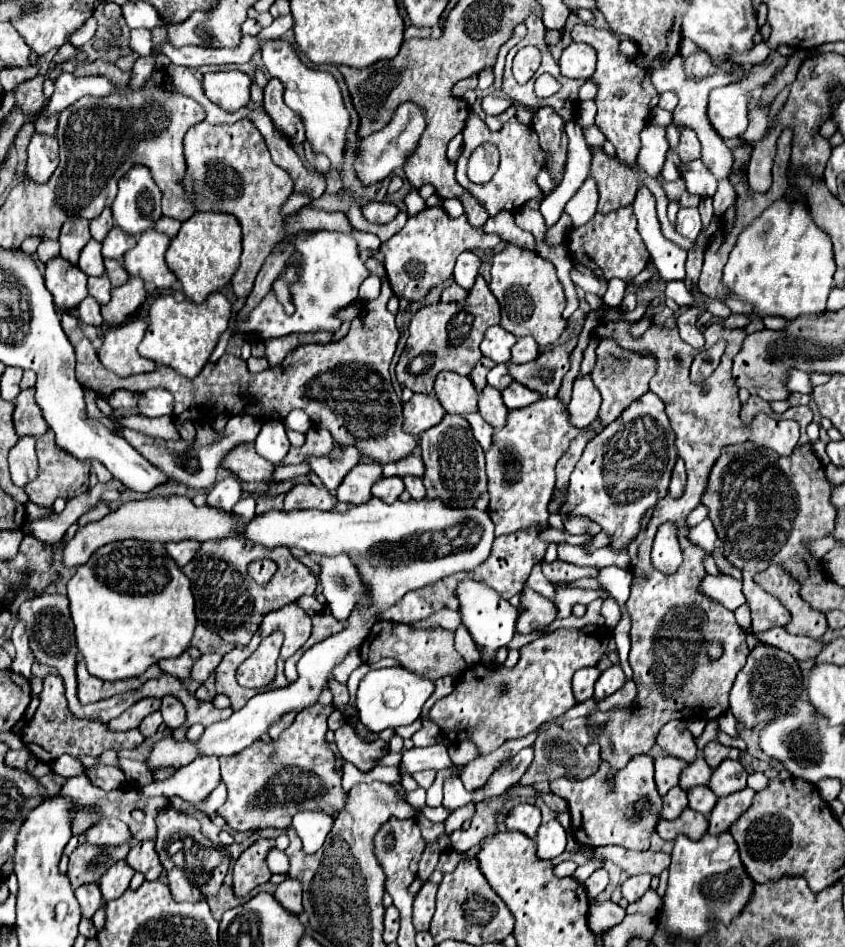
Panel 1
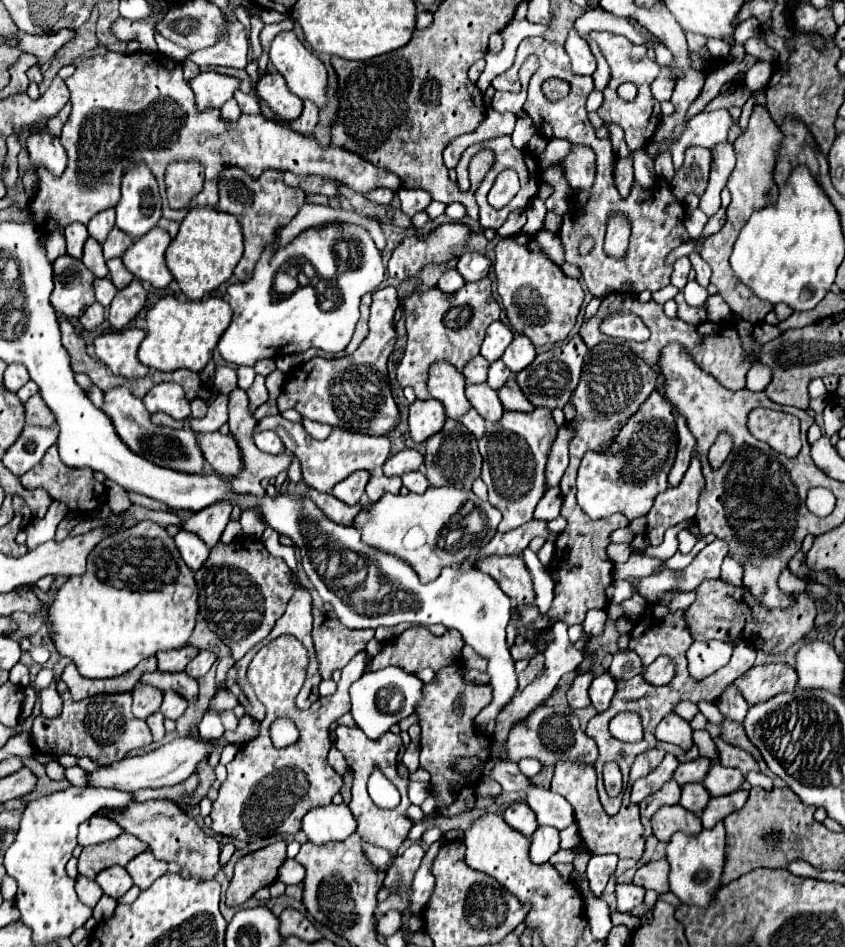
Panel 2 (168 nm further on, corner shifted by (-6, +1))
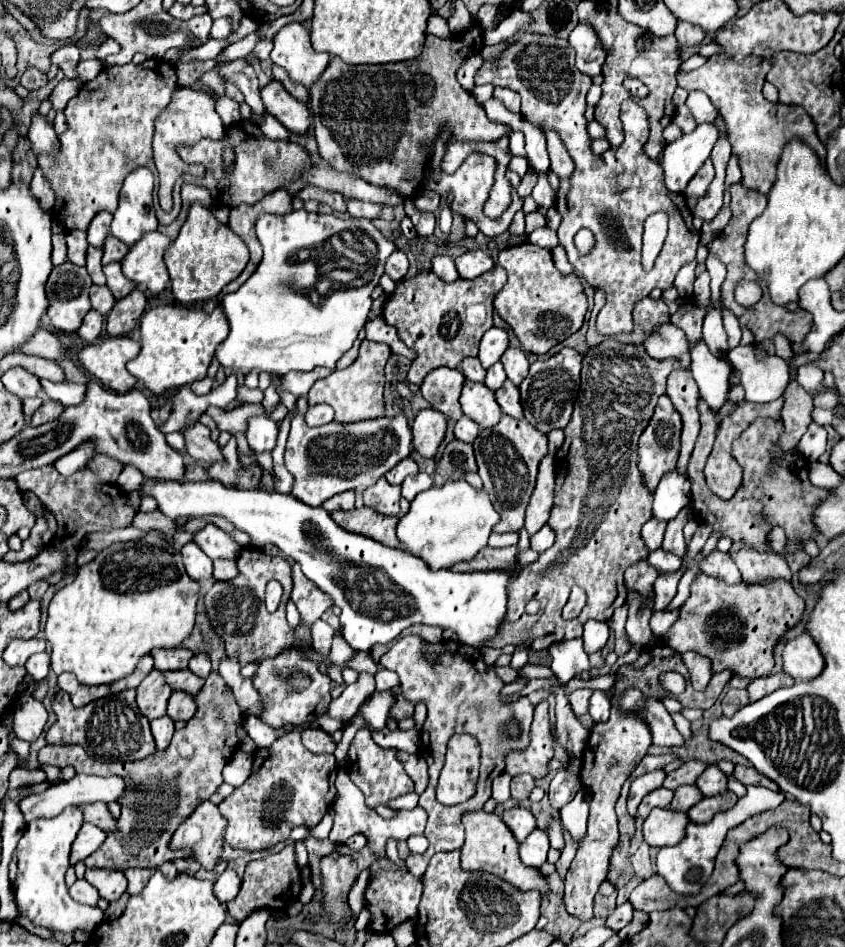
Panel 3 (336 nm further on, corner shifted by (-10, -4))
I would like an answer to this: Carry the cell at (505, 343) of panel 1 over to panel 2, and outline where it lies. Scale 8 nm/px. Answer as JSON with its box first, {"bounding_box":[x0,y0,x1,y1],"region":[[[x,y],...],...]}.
{"bounding_box":[481,321,513,363],"region":[[[501,321],[491,323],[487,329],[487,335],[485,335],[485,341],[481,345],[481,355],[489,363],[493,363],[493,361],[501,359],[501,355],[505,353],[505,349],[509,347],[511,341],[513,341],[513,333],[505,323],[501,323]]]}

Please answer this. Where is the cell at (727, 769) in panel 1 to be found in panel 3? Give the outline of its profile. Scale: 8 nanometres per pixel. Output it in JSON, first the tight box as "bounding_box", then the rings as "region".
{"bounding_box":[695,766,727,796],"region":[[[707,766],[705,772],[697,778],[695,786],[701,790],[703,796],[721,794],[727,790],[727,776],[717,766]]]}

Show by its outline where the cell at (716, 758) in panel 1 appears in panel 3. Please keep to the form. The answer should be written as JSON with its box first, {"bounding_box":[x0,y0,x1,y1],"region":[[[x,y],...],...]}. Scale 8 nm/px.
{"bounding_box":[735,766,779,790],"region":[[[735,766],[735,778],[745,784],[745,786],[765,786],[769,790],[779,790],[779,786],[775,782],[771,782],[769,778],[765,778],[763,774],[759,774],[755,768],[747,768],[747,766]]]}

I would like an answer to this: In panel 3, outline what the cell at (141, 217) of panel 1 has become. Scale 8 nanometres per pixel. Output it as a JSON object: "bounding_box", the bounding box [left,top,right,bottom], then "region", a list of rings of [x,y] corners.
{"bounding_box":[111,168,159,246],"region":[[[137,168],[125,178],[119,208],[113,214],[111,234],[127,246],[135,244],[143,234],[153,232],[159,226],[151,194],[153,174],[147,168]]]}

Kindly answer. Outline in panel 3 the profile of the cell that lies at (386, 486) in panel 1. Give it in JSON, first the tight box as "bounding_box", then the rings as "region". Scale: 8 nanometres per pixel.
{"bounding_box":[363,478,401,516],"region":[[[379,478],[371,488],[363,494],[365,506],[377,510],[385,516],[397,516],[399,514],[399,500],[401,500],[401,488],[391,486],[385,478]]]}

